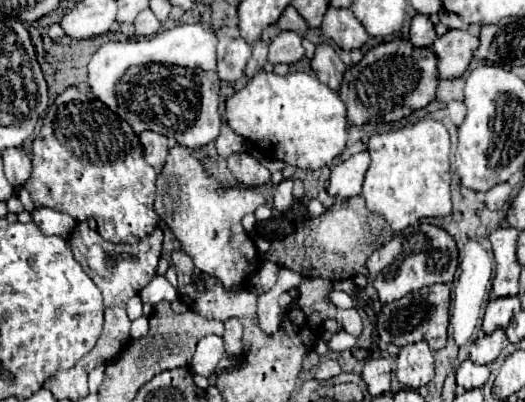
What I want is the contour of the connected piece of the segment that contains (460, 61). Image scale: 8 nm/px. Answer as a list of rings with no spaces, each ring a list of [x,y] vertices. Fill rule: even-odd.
[[[447,30],[445,36],[437,38],[431,48],[437,56],[439,78],[459,78],[473,60],[473,52],[477,50],[477,46],[479,40],[471,36],[467,30]]]

